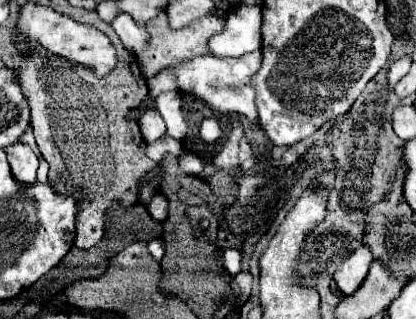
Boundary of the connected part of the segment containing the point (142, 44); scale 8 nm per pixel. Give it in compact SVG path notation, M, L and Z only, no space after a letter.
M118 13L112 21L112 29L116 31L116 35L120 37L122 45L126 49L130 49L132 53L140 55L146 49L146 41L148 41L148 33L144 27L138 27L134 23L134 19L128 13Z

